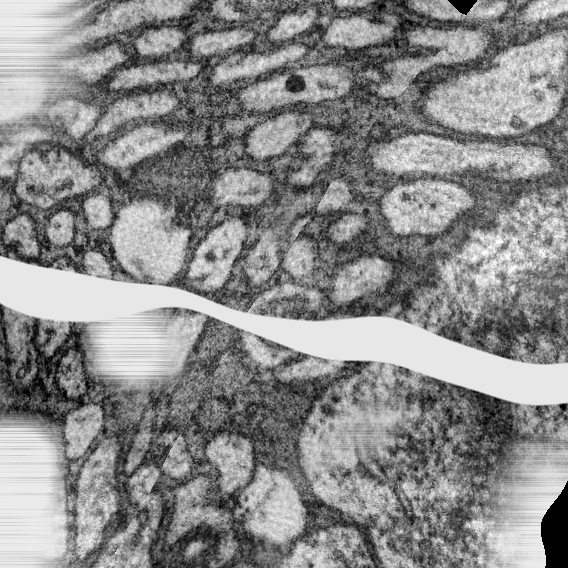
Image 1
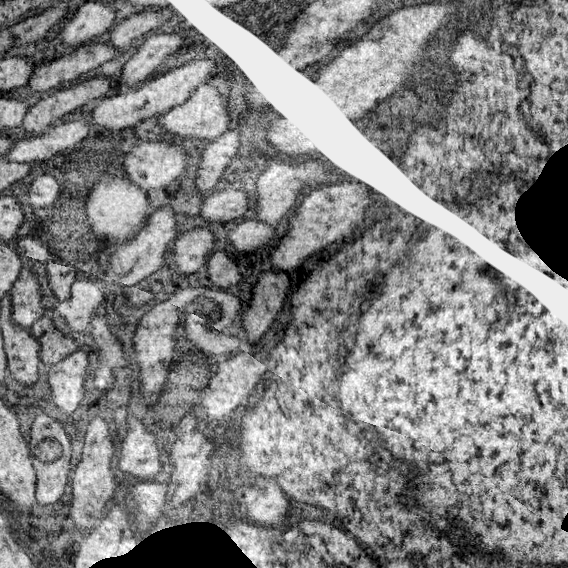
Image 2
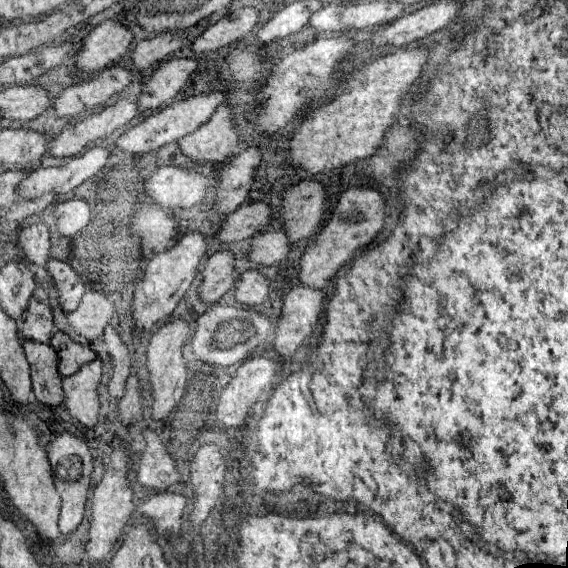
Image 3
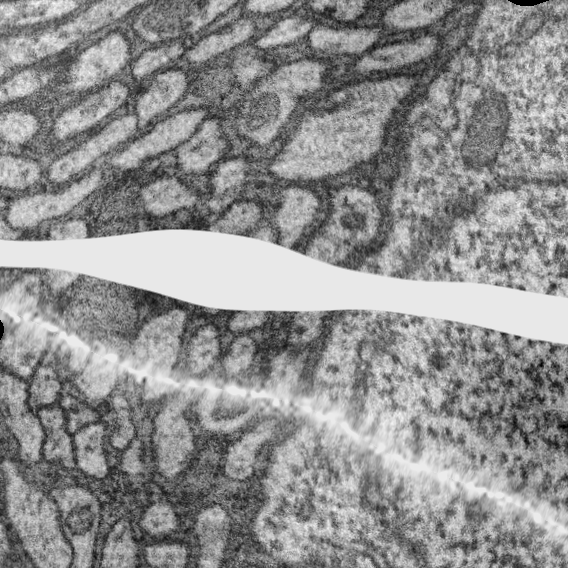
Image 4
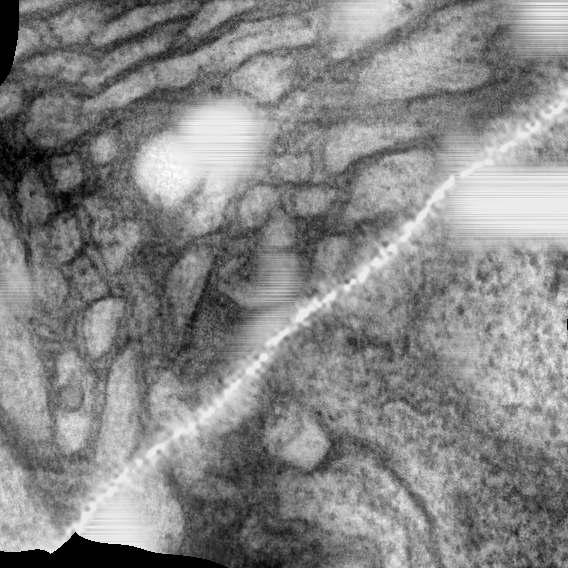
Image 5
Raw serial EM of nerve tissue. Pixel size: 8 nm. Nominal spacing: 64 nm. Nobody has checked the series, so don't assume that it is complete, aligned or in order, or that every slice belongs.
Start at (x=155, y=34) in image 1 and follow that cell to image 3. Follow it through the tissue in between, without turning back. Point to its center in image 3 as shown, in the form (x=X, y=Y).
(x=105, y=46)

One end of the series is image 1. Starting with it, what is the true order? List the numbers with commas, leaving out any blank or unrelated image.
1, 5, 2, 3, 4

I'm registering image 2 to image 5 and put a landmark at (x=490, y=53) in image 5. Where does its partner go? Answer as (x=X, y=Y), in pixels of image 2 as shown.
(x=456, y=54)

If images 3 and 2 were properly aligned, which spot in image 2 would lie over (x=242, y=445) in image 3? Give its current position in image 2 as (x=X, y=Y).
(x=216, y=442)

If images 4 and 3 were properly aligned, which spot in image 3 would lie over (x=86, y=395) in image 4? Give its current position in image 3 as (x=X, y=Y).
(x=72, y=336)

